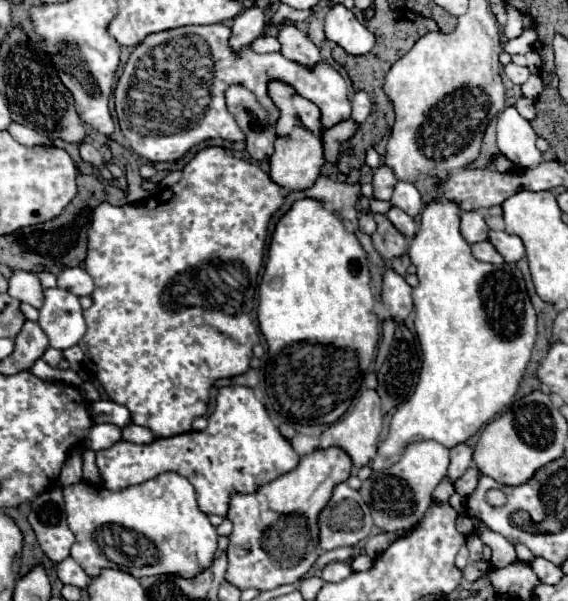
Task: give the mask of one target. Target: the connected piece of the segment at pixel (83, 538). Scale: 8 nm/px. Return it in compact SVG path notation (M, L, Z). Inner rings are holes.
M161 473L141 485L131 485L129 489L109 491L105 487L81 481L63 489L67 523L75 533L75 543L71 547L71 557L83 567L91 577L97 577L101 569L113 569L115 563L109 557L101 557L99 531L101 525L121 525L149 537L157 545L159 559L153 565L141 569L129 569L133 577L141 579L147 575L177 575L193 579L213 565L213 555L217 551L217 529L211 525L209 517L199 509L193 485L179 473Z

